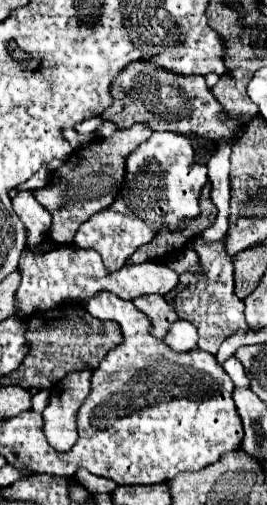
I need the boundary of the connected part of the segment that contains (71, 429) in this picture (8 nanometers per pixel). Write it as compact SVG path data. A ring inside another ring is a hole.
M74 371L74 375L66 375L62 383L56 383L50 389L48 407L42 411L43 431L48 443L58 451L69 451L78 439L76 425L66 425L66 423L72 424L76 421L78 407L84 403L86 395L90 393L90 375L92 371Z

